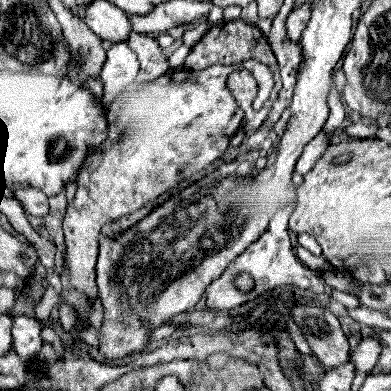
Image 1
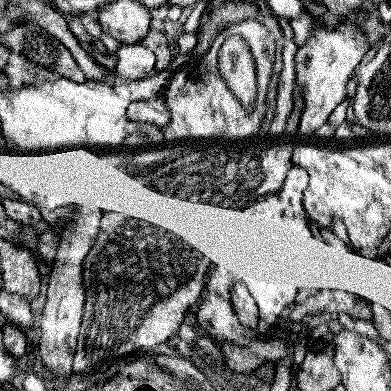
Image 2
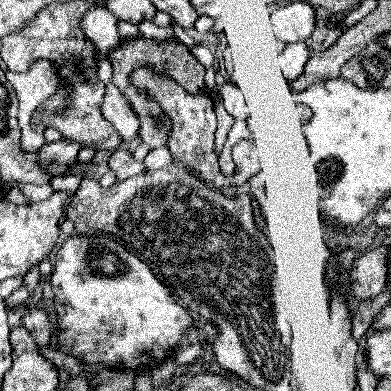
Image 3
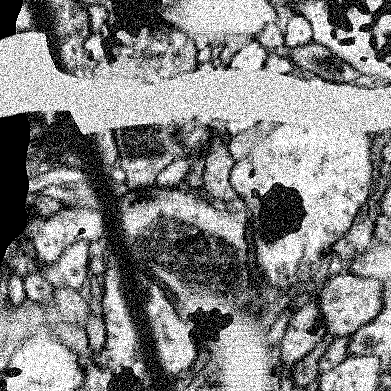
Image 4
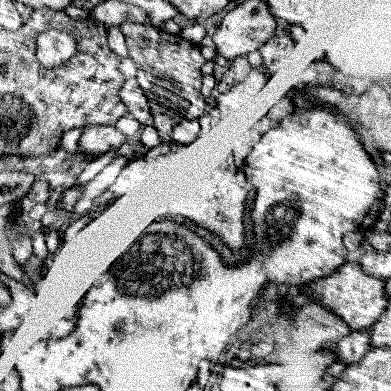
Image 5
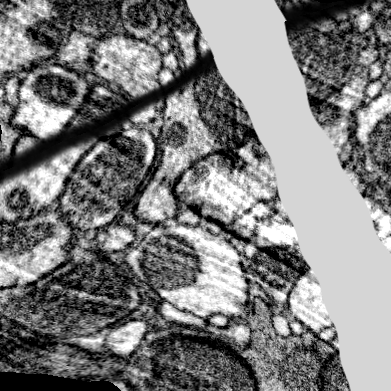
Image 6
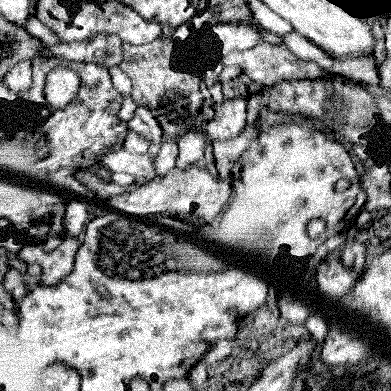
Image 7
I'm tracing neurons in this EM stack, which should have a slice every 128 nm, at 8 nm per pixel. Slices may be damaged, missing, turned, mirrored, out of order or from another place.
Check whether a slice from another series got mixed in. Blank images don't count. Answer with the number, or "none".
6

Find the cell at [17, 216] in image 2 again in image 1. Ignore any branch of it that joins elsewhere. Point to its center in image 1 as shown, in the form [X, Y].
[34, 202]

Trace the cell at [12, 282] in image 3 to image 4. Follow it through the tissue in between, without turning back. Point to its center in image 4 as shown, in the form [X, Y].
[36, 287]

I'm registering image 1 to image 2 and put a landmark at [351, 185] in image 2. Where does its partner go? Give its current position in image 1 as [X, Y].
[336, 217]

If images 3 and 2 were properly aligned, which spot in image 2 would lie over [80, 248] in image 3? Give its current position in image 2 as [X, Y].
[288, 200]

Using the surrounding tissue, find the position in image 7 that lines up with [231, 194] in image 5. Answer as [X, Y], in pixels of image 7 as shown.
[219, 209]

